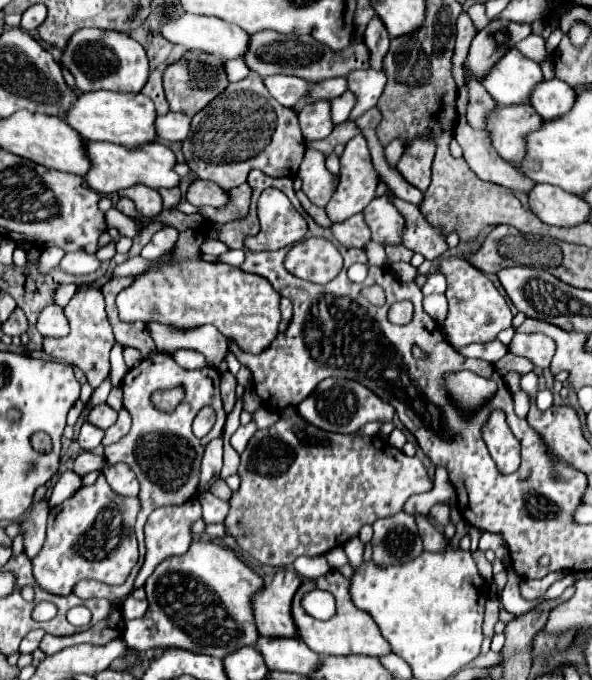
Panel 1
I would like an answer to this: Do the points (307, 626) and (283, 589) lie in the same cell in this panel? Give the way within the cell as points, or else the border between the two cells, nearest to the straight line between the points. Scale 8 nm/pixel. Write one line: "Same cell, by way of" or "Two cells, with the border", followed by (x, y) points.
Two cells, with the border (297, 637), (296, 625), (294, 624), (291, 615), (291, 605), (294, 594), (298, 591), (300, 584), (303, 582), (303, 579)

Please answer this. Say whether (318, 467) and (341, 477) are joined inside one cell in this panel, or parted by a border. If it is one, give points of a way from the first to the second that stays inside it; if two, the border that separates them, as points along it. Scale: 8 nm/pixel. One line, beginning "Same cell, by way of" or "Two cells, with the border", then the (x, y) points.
Same cell, by way of (334, 462)

